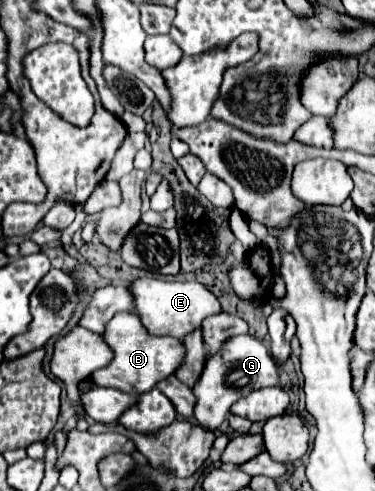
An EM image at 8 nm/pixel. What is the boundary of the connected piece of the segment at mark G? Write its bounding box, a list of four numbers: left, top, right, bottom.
[194,334,280,430]

